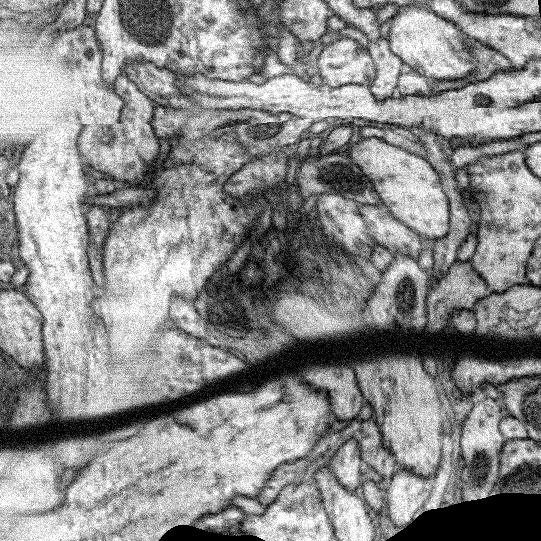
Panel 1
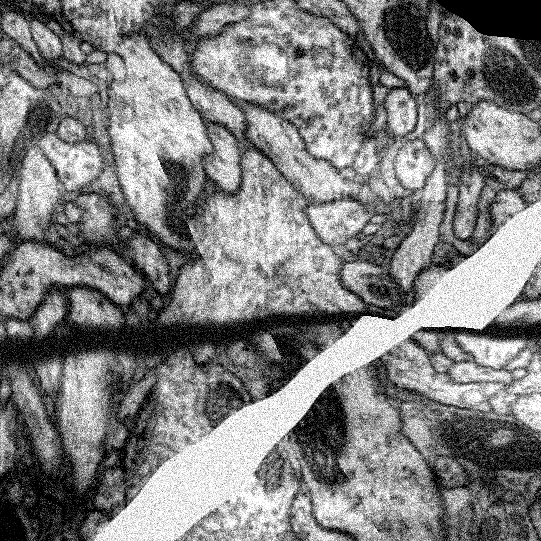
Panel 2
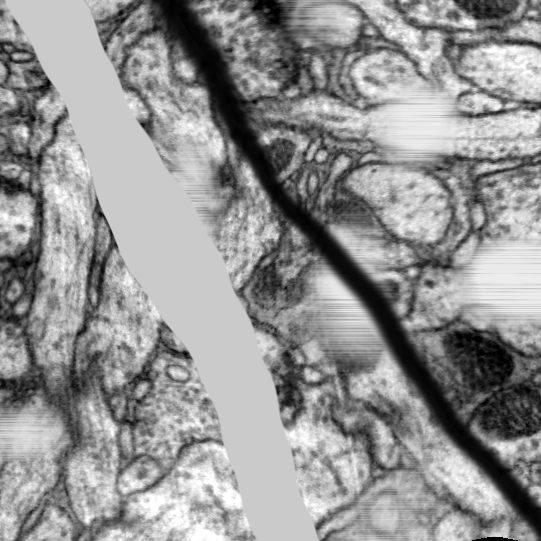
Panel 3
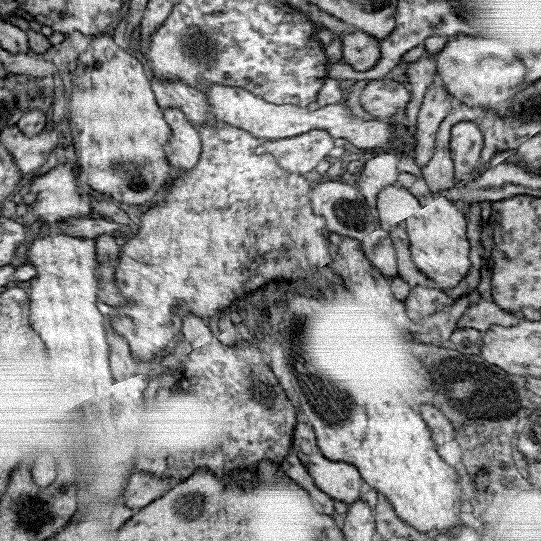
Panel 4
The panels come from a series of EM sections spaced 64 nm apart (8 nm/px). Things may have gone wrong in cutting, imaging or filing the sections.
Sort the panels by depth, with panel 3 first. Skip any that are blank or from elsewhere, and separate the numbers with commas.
3, 1, 4, 2

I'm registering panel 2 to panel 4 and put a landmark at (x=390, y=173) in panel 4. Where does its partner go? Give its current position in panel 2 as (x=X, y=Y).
(x=427, y=248)

